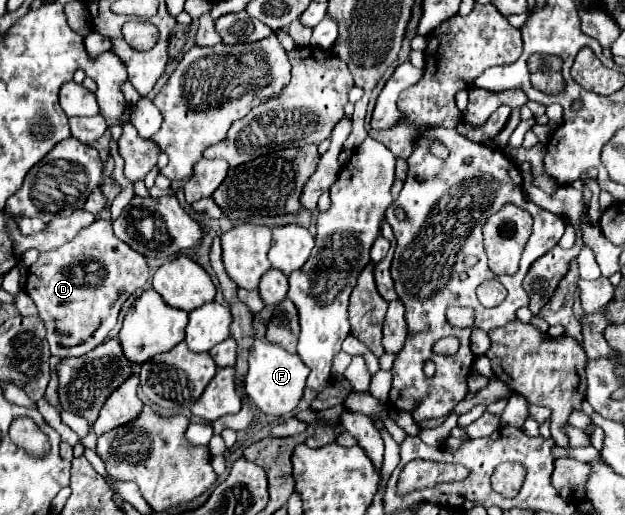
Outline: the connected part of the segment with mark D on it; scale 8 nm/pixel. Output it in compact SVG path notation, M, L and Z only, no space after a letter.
M105 219L93 221L89 227L81 229L75 235L75 239L67 241L63 247L41 253L39 259L27 271L25 293L35 301L39 309L39 317L47 327L47 341L51 347L51 355L57 355L63 359L81 357L87 351L101 345L107 339L109 331L115 327L121 305L127 301L131 293L135 293L139 287L147 283L147 277L149 277L149 267L145 257L133 251L127 243L119 241L111 229L111 221L105 221Z

